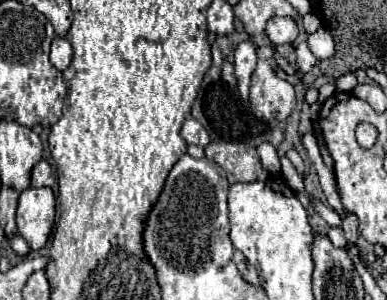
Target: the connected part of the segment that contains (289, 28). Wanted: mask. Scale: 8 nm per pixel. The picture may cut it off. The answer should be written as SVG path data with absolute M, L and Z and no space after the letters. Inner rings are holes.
M275 16L267 22L265 34L273 46L281 46L281 44L291 44L297 38L299 30L297 30L297 24L293 18L277 18Z

